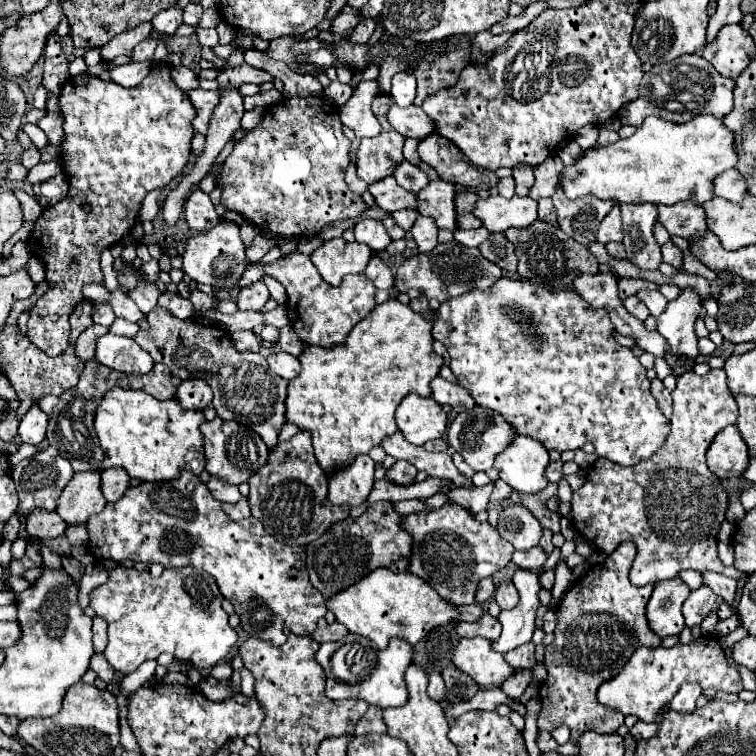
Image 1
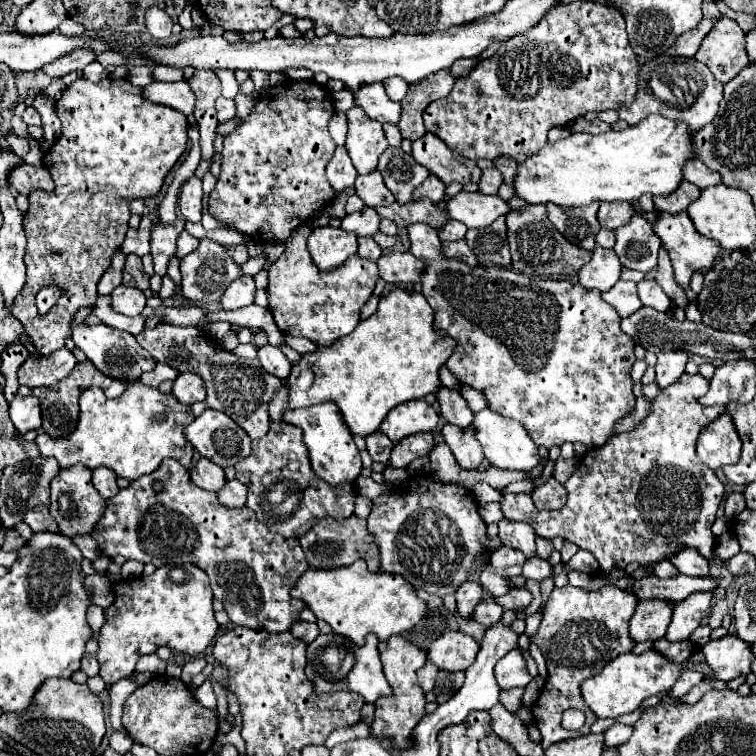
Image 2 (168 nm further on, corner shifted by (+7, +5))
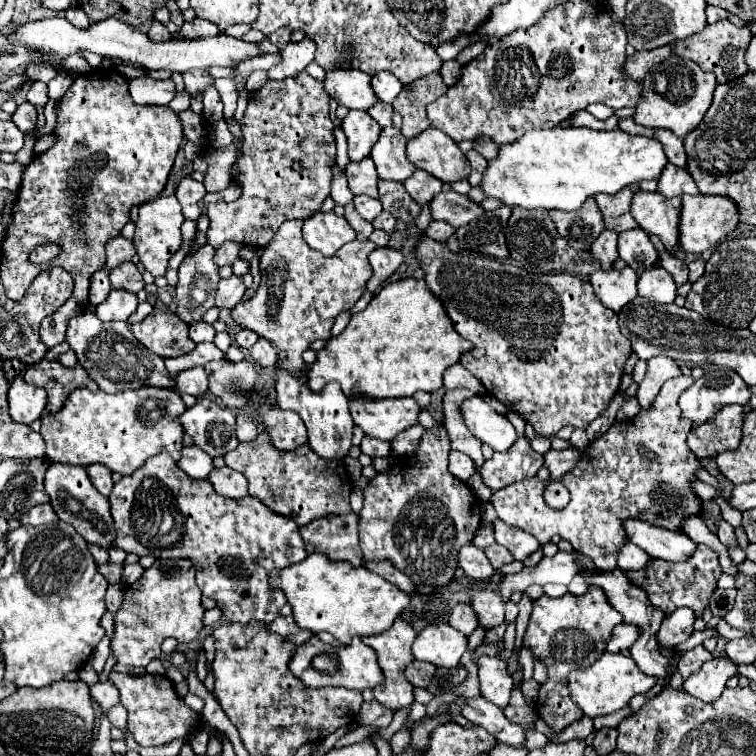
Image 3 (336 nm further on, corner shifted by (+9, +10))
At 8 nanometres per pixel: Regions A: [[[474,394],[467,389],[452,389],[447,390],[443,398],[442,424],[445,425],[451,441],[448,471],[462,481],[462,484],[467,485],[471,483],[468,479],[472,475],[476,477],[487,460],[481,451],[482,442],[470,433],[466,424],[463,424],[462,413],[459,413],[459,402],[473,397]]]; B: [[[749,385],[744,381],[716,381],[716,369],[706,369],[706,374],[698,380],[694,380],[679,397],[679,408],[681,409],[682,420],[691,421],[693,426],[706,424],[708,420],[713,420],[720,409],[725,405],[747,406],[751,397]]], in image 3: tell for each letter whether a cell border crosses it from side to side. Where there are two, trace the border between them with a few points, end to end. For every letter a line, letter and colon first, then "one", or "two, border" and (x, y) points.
A: two, border (451, 450), (455, 449), (463, 452), (478, 472)
B: one

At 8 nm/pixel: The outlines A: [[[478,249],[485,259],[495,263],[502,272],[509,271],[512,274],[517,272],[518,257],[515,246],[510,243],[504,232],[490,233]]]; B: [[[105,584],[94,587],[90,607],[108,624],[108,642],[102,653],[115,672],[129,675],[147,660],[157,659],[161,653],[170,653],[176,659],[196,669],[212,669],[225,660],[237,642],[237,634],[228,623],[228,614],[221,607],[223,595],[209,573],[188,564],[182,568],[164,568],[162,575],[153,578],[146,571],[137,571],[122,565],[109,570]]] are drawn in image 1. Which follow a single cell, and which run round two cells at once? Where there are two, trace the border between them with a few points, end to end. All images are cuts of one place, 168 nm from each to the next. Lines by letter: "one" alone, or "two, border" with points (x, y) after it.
A: one
B: one

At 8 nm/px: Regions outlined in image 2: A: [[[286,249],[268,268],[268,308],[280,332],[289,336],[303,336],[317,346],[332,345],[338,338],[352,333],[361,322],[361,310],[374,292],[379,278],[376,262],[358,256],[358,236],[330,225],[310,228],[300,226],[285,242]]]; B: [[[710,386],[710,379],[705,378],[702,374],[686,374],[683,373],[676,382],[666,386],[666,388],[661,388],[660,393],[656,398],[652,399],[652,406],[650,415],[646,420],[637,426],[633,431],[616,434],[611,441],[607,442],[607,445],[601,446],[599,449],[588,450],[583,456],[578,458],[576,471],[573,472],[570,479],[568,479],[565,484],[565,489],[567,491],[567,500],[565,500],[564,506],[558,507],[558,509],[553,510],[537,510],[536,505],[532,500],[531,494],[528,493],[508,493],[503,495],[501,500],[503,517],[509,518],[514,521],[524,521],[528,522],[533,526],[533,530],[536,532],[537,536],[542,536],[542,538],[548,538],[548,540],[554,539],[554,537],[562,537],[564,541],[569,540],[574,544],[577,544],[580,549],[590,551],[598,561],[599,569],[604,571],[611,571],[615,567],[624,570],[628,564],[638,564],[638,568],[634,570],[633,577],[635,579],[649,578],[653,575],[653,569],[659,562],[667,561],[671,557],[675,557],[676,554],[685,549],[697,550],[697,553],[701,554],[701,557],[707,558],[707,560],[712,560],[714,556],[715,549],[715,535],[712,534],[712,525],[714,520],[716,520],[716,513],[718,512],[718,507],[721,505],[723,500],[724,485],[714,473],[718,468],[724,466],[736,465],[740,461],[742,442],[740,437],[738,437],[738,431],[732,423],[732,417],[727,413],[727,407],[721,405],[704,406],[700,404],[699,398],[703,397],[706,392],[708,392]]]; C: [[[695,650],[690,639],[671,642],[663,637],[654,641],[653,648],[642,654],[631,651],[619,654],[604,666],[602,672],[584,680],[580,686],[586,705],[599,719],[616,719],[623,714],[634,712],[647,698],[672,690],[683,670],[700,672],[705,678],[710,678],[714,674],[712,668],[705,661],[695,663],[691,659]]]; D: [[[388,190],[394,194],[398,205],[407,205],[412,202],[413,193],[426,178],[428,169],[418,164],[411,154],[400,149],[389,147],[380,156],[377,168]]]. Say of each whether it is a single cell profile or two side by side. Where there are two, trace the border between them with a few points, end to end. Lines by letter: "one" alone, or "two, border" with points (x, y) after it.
A: two, border (313, 229), (307, 236), (306, 247), (318, 268), (326, 271), (337, 268), (357, 253)
B: two, border (726, 413), (722, 413), (705, 427), (697, 437), (695, 444), (697, 457), (713, 471)
C: two, border (653, 649), (657, 649), (677, 663), (690, 657)
D: one

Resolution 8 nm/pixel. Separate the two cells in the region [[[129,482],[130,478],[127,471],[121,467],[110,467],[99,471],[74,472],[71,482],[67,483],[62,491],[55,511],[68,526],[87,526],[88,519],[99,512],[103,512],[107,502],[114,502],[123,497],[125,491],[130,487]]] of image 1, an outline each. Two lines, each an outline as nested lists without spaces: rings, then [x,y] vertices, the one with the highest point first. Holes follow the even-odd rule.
[[[110,467],[100,469],[101,489],[105,500],[114,502],[123,497],[125,491],[130,487],[130,478],[127,471],[121,467]]]
[[[99,471],[74,472],[55,511],[68,526],[87,526],[88,519],[103,512],[107,502],[101,489]]]

